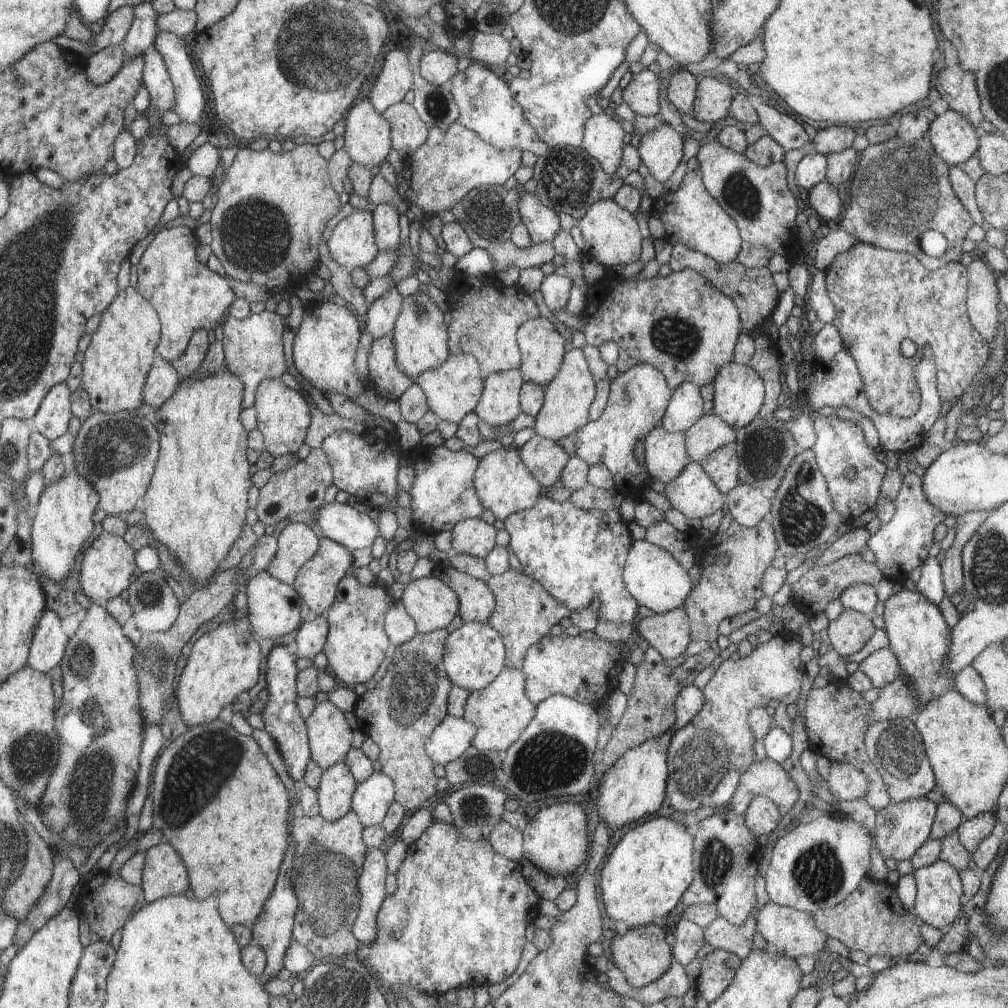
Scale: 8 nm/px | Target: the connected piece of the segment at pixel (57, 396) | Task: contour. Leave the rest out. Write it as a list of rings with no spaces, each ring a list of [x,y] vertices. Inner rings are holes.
[[[58,383],[50,388],[49,394],[42,400],[40,410],[29,420],[32,429],[50,442],[69,430],[73,413],[70,412],[70,389],[66,383]]]

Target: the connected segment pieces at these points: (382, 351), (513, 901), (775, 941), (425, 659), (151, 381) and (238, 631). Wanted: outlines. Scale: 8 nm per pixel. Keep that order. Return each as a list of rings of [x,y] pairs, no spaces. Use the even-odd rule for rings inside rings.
[[[392,336],[375,339],[370,351],[368,368],[370,383],[376,386],[383,398],[394,401],[415,383],[412,382],[412,378],[398,370],[395,352]]]
[[[434,820],[433,823],[422,833],[422,836],[408,846],[408,854],[402,861],[398,872],[395,874],[397,878],[397,890],[393,894],[388,894],[384,899],[382,906],[377,914],[376,926],[378,926],[378,934],[376,940],[372,944],[361,944],[356,952],[355,959],[359,963],[366,964],[366,968],[374,970],[374,976],[378,976],[378,982],[392,995],[392,1000],[399,997],[404,998],[398,990],[402,986],[408,988],[416,988],[420,992],[425,992],[430,996],[444,996],[454,992],[456,988],[476,987],[479,984],[496,984],[503,982],[514,973],[516,966],[520,962],[520,954],[522,948],[526,944],[526,928],[532,920],[536,920],[540,915],[539,902],[541,898],[528,886],[524,874],[522,874],[522,865],[518,861],[510,860],[509,857],[498,854],[488,840],[478,840],[472,842],[468,838],[464,838],[460,834],[460,830],[452,823],[443,823],[442,821]],[[394,930],[400,930],[398,936],[394,936]]]
[[[772,901],[759,909],[756,912],[757,932],[762,934],[769,944],[767,946],[768,952],[774,952],[774,954],[778,952],[778,954],[784,954],[784,956],[794,959],[806,956],[806,954],[816,954],[816,952],[820,954],[822,952],[824,940],[828,940],[828,936],[818,928],[812,914],[783,907]]]
[[[447,628],[428,634],[416,633],[410,642],[397,647],[392,654],[392,665],[385,676],[380,682],[377,682],[374,690],[368,690],[358,696],[353,708],[353,713],[357,718],[357,728],[366,737],[372,738],[380,748],[378,761],[381,772],[390,776],[397,785],[396,802],[410,812],[414,808],[420,809],[420,806],[424,806],[424,802],[428,802],[430,796],[434,796],[434,792],[436,792],[436,776],[432,772],[434,762],[426,754],[425,744],[438,724],[442,723],[442,720],[445,720],[448,715],[449,692],[454,685],[445,666],[445,646],[448,636]]]
[[[158,357],[146,379],[145,403],[154,408],[161,407],[178,390],[180,381],[181,378],[171,363]]]
[[[237,614],[230,622],[205,629],[193,645],[176,690],[184,724],[193,727],[214,722],[224,704],[232,705],[240,692],[251,690],[260,676],[260,658],[262,652],[252,636],[247,614]]]

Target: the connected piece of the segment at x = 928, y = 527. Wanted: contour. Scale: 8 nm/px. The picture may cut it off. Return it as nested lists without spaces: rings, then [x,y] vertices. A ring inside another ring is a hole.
[[[914,471],[904,475],[900,492],[894,500],[896,506],[893,518],[882,523],[880,529],[871,534],[867,542],[867,548],[872,550],[876,558],[878,568],[885,577],[900,584],[908,579],[908,575],[916,566],[920,566],[928,557],[928,552],[934,544],[934,530],[938,524],[943,523],[947,517],[936,506],[930,506],[930,502],[924,498],[922,490],[922,477]]]

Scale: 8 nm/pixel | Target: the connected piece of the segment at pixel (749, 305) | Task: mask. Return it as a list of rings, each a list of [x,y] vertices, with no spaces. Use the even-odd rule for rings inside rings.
[[[673,243],[669,265],[672,271],[678,272],[684,269],[692,269],[699,272],[711,281],[726,296],[731,297],[740,310],[742,316],[742,326],[749,332],[762,326],[764,322],[770,320],[776,304],[778,304],[778,290],[772,282],[772,272],[765,266],[750,266],[740,264],[736,259],[728,264],[718,264],[713,257],[706,256],[705,253],[688,248],[686,244]]]

